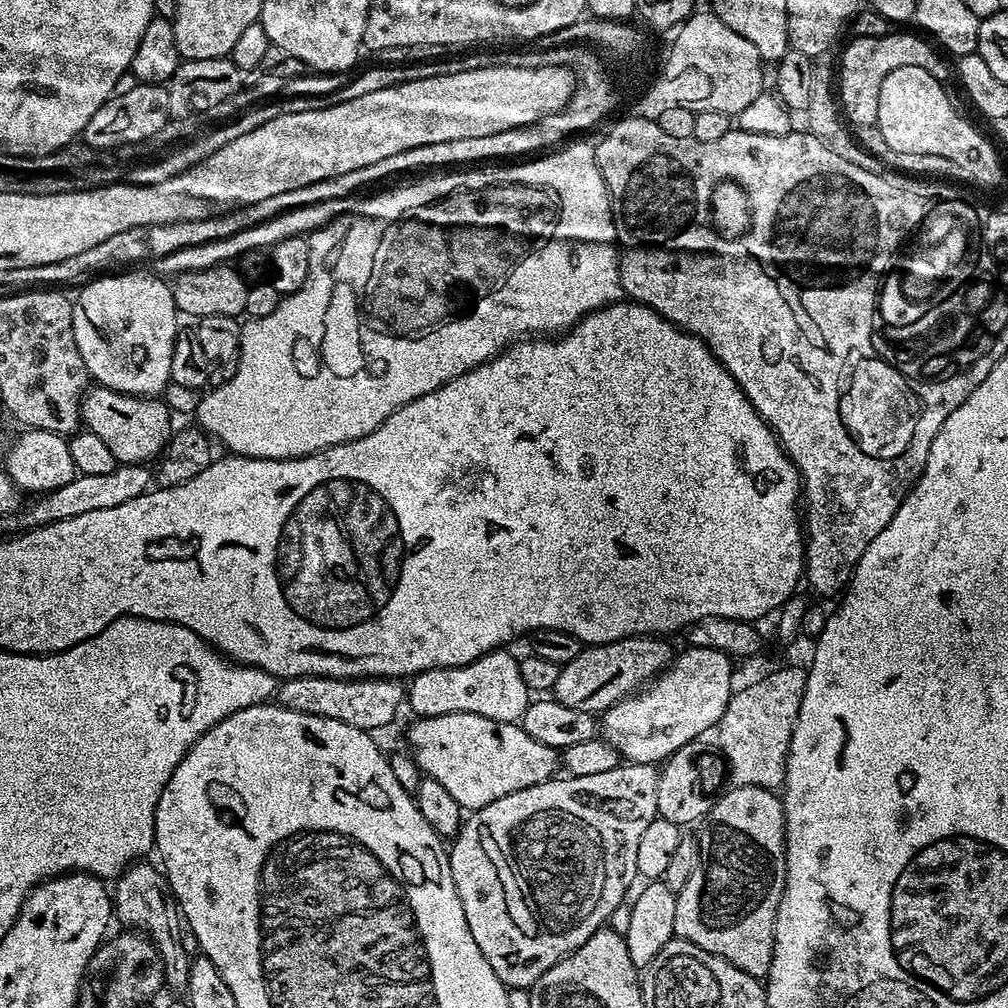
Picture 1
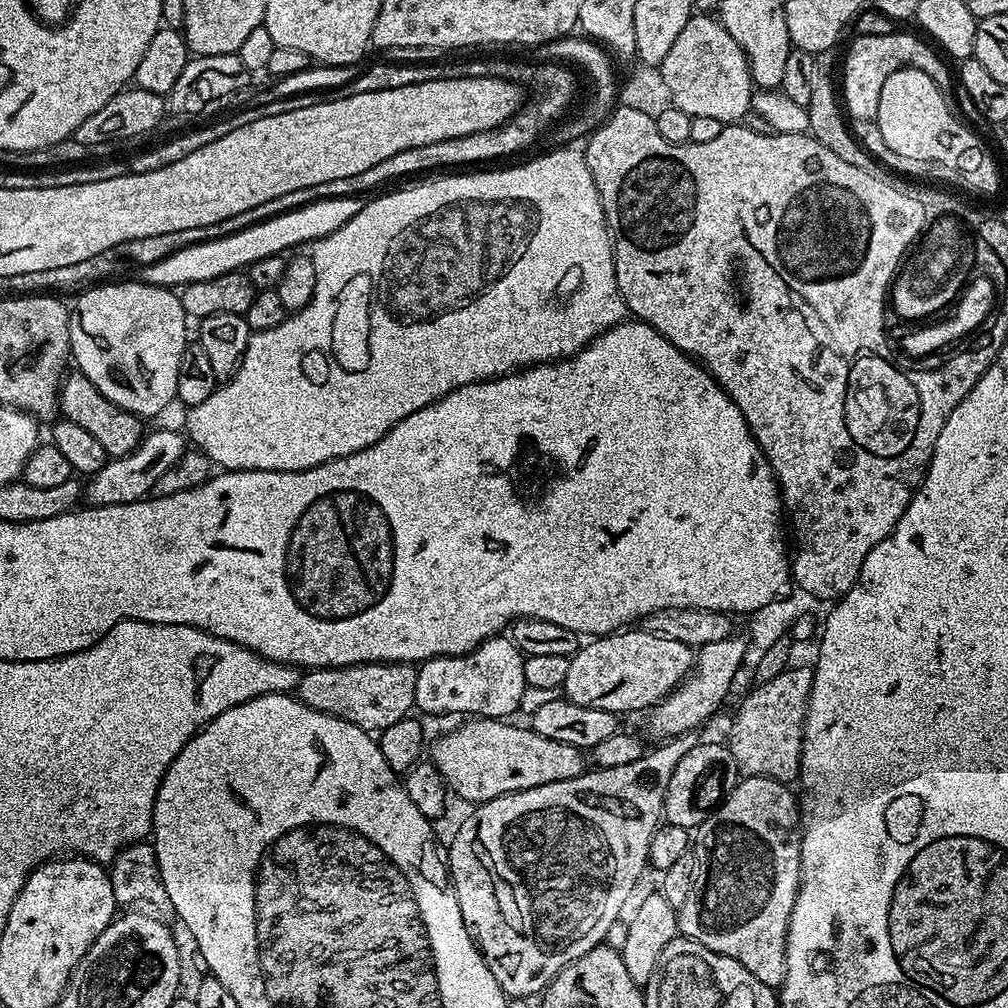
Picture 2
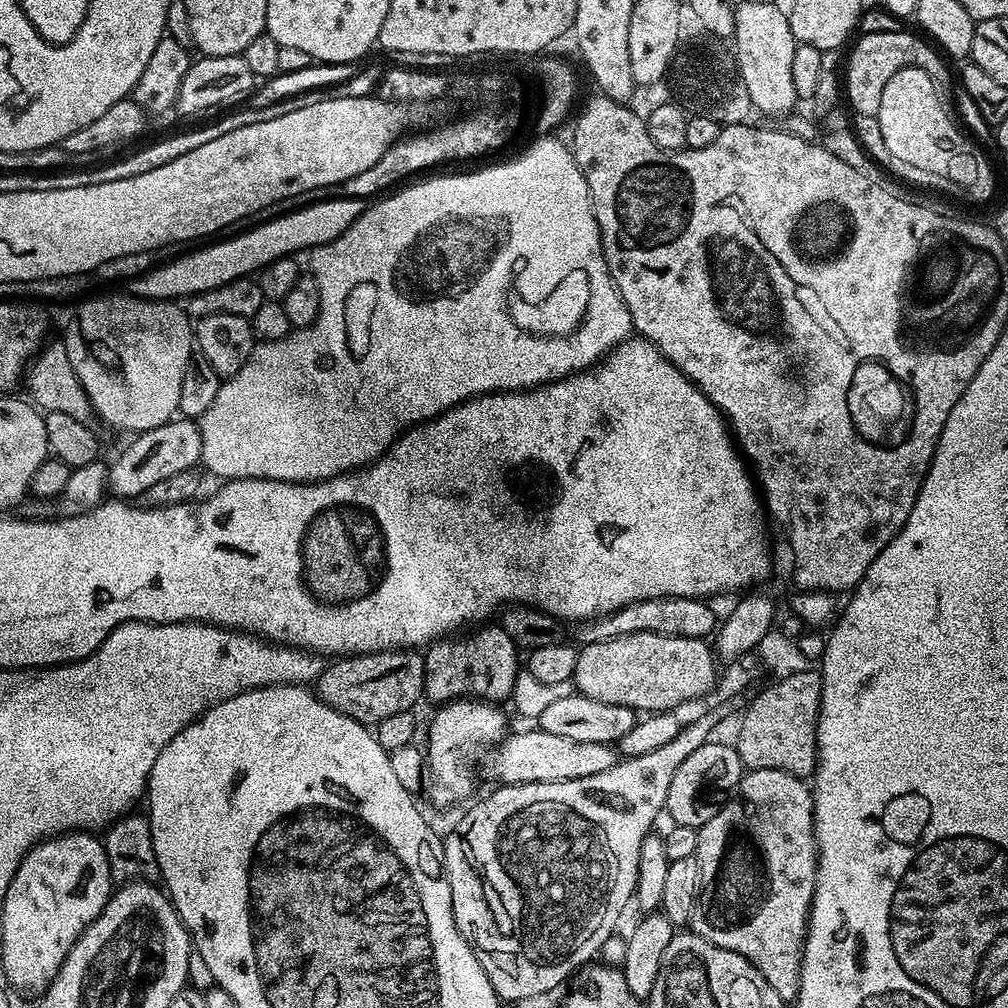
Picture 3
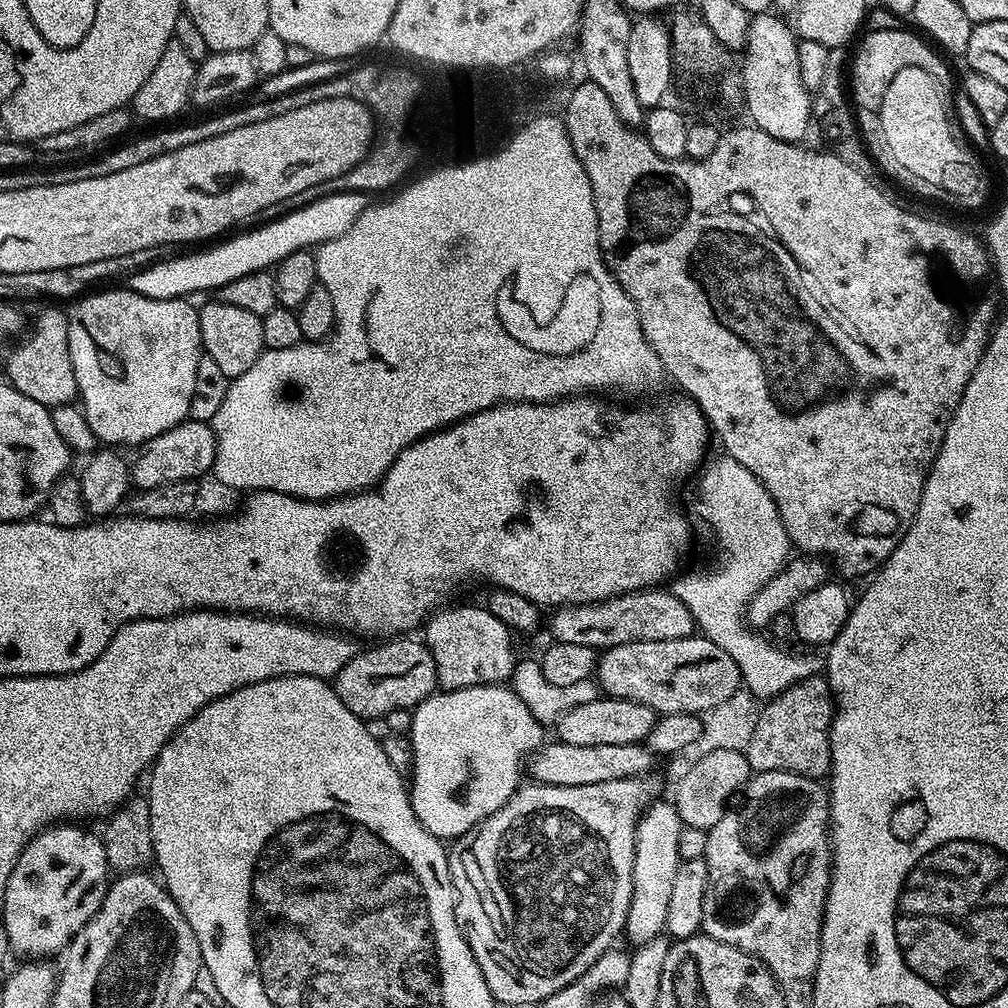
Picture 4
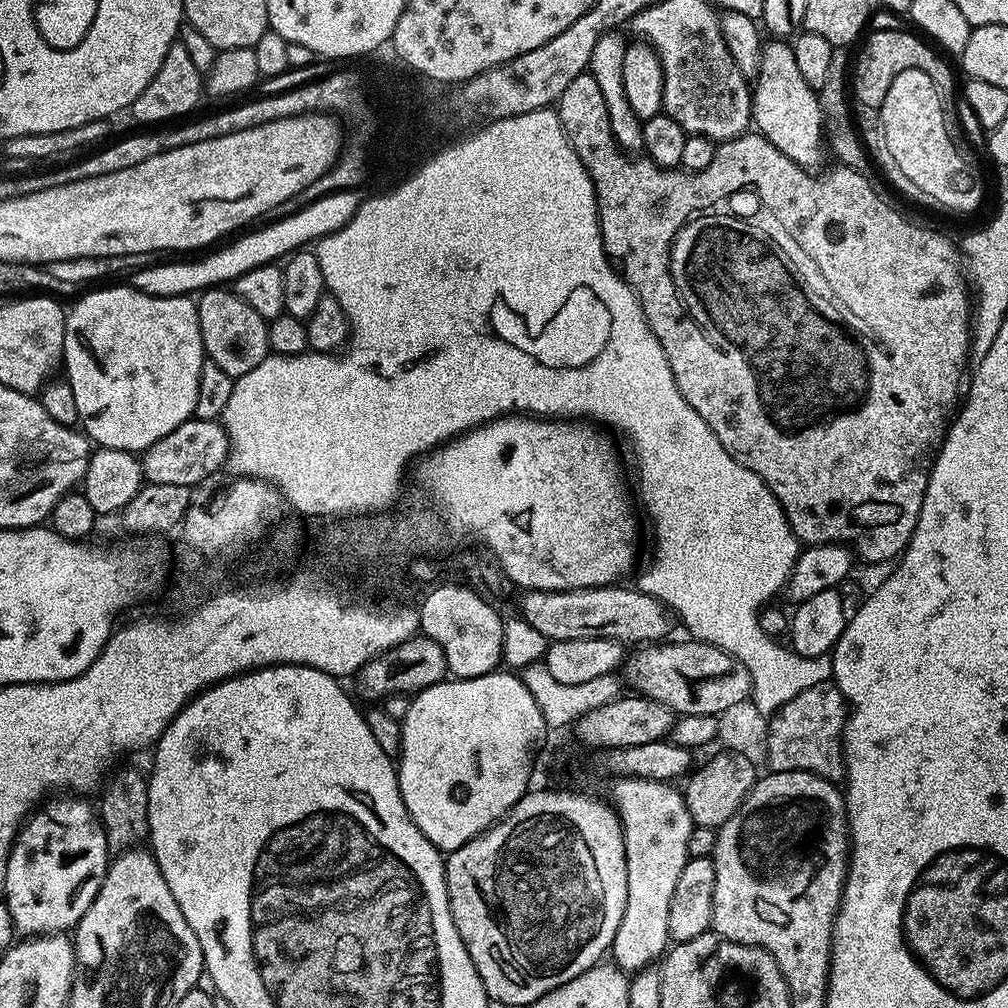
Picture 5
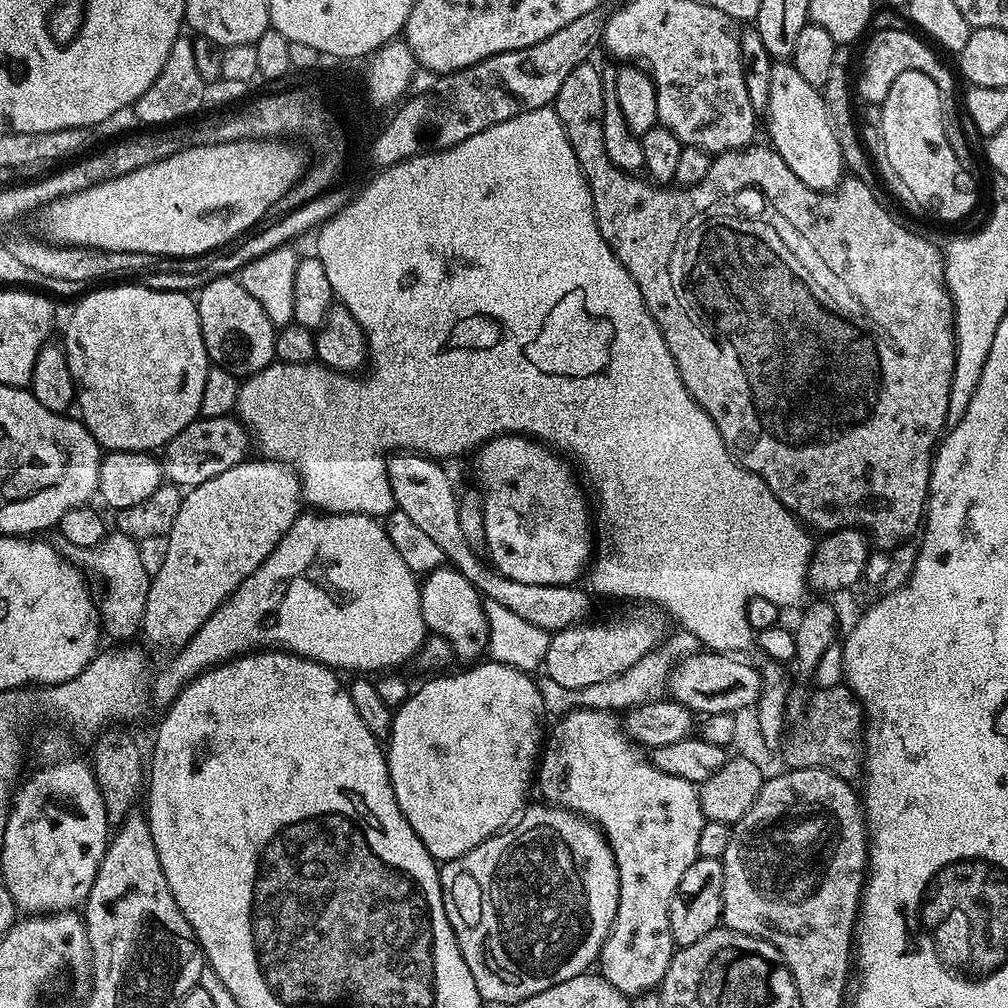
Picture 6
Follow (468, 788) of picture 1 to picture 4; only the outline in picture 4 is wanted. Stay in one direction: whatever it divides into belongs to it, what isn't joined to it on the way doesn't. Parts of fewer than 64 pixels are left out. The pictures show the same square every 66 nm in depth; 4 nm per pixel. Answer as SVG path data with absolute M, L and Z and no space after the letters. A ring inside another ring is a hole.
M548 742L531 757L531 779L541 784L554 786L594 786L594 782L614 782L618 778L647 776L653 771L652 760L654 760L654 753L643 743L626 746L570 746L559 742L553 742L553 744Z

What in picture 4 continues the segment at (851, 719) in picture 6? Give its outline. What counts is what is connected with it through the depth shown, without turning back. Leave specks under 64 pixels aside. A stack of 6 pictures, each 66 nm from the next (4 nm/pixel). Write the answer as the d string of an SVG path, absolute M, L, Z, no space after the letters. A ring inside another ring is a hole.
M823 675L806 677L805 680L794 684L769 699L759 709L757 724L754 726L753 737L746 749L748 764L753 773L757 772L793 772L811 780L823 781L831 773L832 759L830 758L830 738L828 731L832 725L834 697L832 688Z

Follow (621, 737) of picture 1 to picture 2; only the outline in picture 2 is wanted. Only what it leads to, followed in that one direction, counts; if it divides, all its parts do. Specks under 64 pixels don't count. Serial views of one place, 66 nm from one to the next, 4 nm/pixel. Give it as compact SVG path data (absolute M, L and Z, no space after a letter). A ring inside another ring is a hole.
M733 634L722 642L710 642L698 649L694 656L694 671L681 682L680 687L675 688L669 696L661 700L655 708L647 713L648 732L656 739L656 742L667 742L674 736L681 736L683 732L696 732L699 724L704 724L723 704L728 700L731 679L736 671L743 669L743 656L747 652L748 640L743 635Z

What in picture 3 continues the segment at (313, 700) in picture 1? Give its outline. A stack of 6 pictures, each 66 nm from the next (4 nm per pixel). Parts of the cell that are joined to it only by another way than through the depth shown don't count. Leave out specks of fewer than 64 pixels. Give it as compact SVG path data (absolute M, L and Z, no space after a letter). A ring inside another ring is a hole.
M392 648L388 652L363 652L361 656L336 658L322 670L322 674L316 679L314 691L322 702L326 702L326 706L330 706L338 714L346 714L365 726L375 726L380 724L384 718L392 717L393 714L402 714L403 712L413 711L413 709L417 707L415 704L418 703L419 700L422 700L422 697L424 696L424 657L419 651L411 648Z

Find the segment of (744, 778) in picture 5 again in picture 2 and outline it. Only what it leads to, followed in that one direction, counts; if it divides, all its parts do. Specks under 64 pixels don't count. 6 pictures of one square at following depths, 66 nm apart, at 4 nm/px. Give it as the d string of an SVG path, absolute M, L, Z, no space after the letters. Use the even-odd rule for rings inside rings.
M702 742L682 754L678 766L674 766L674 774L670 774L670 786L666 786L663 819L674 826L682 826L689 830L699 829L703 820L716 811L717 804L732 791L738 779L738 769L732 752L723 743L708 744Z

